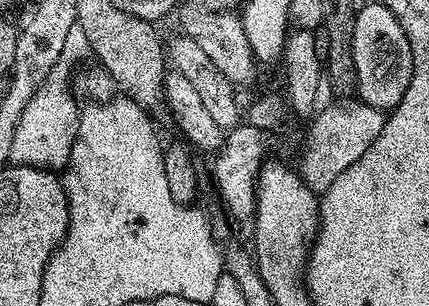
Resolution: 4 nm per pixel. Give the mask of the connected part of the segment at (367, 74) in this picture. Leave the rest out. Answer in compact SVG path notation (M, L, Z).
M392 17L385 19L357 19L353 30L353 59L357 82L356 94L366 106L375 106L388 113L403 101L403 93L413 76L411 45L405 39L405 30Z

